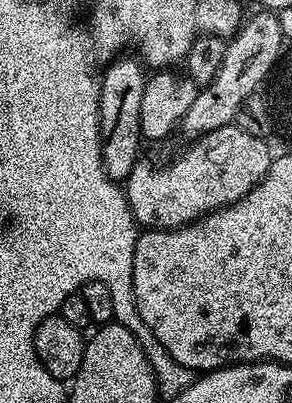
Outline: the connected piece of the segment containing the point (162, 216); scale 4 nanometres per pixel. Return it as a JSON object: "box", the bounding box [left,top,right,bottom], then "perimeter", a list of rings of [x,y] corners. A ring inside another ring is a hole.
{"box":[125,126,273,230],"perimeter":[[[228,126],[198,137],[176,160],[171,160],[168,164],[150,164],[147,158],[140,159],[125,181],[127,205],[135,215],[136,225],[147,230],[182,228],[185,224],[192,224],[194,220],[216,212],[218,208],[228,208],[230,204],[245,198],[245,194],[249,194],[249,190],[256,188],[261,178],[265,178],[271,165],[273,152],[267,149],[267,143],[264,137],[254,132]]]}

